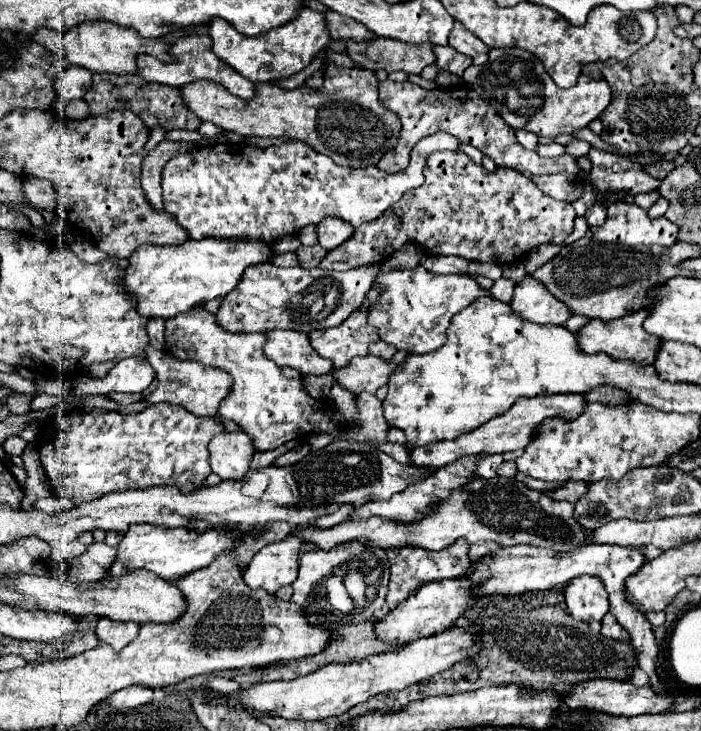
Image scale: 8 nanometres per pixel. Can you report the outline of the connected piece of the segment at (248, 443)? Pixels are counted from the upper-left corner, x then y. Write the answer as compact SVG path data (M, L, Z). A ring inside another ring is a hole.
M226 431L214 435L208 443L210 467L222 479L242 479L254 455L254 443L246 431Z

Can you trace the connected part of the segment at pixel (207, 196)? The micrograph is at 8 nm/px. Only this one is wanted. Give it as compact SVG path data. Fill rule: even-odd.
M434 133L422 139L410 153L410 165L402 173L384 173L378 167L350 169L336 165L330 157L314 151L306 143L290 141L284 145L272 145L266 149L246 143L218 143L208 147L196 147L186 153L178 153L162 167L162 195L164 209L188 231L190 239L258 239L274 243L286 235L298 235L298 231L310 223L322 221L326 215L336 215L348 221L352 227L378 219L388 207L392 207L406 191L424 183L422 167L434 151L460 151L460 139L450 133Z

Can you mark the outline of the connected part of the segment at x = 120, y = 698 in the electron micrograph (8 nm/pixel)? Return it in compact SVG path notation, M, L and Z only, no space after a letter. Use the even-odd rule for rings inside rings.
M126 687L122 691L116 691L114 695L110 695L106 701L110 707L114 709L132 709L132 707L140 707L144 703L148 703L152 699L152 689L150 687Z

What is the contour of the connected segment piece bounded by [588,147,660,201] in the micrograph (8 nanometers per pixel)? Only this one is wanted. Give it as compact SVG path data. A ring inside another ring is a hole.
M592 147L588 155L592 163L590 181L598 191L598 201L606 191L628 191L636 195L658 191L660 187L660 179L654 179L640 161L600 151L596 147Z

